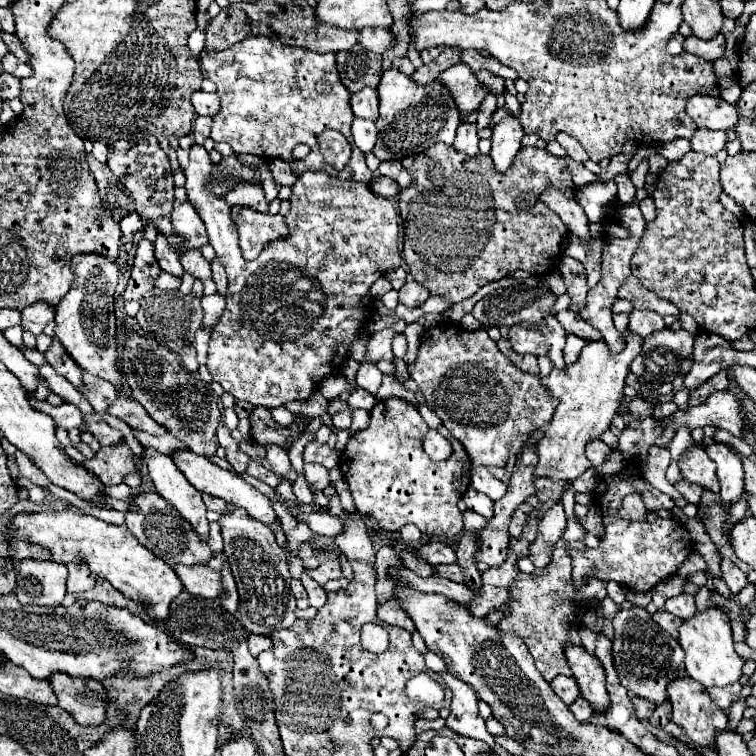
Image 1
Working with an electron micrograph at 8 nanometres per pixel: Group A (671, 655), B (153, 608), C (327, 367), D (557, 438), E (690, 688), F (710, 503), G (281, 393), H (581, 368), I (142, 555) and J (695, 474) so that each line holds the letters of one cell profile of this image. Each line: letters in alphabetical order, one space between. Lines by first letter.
A
B I
C G
D H
E
F
J

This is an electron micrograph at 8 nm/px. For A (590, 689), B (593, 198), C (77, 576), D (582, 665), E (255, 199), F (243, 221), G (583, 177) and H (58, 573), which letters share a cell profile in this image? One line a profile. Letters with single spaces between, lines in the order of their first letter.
A D
B
C
E
F
G
H

